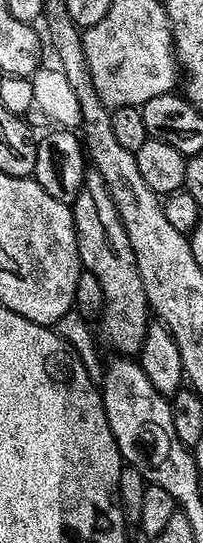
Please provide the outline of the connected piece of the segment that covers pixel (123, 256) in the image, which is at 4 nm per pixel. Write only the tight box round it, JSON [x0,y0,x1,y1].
[72,167,152,355]

